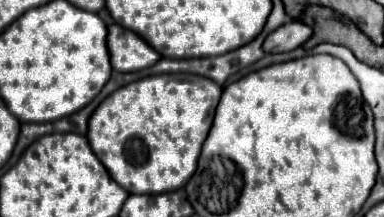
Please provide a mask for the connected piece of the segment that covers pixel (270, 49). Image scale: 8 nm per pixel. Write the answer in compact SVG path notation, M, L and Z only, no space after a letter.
M293 20L289 24L277 28L275 32L271 32L263 42L263 50L267 54L291 52L291 50L299 48L311 34L313 34L313 30L309 30L307 24L303 24L299 20Z

